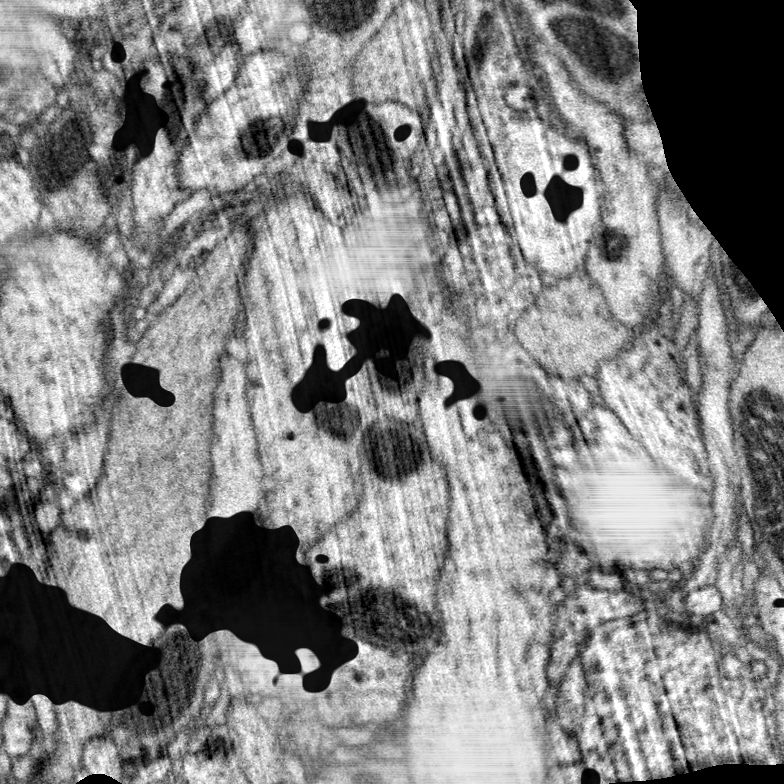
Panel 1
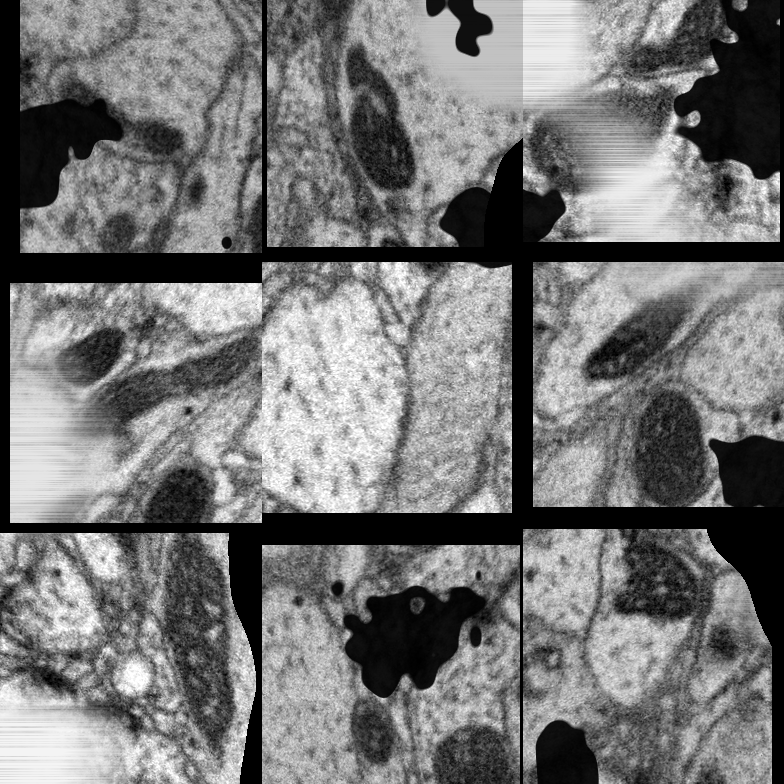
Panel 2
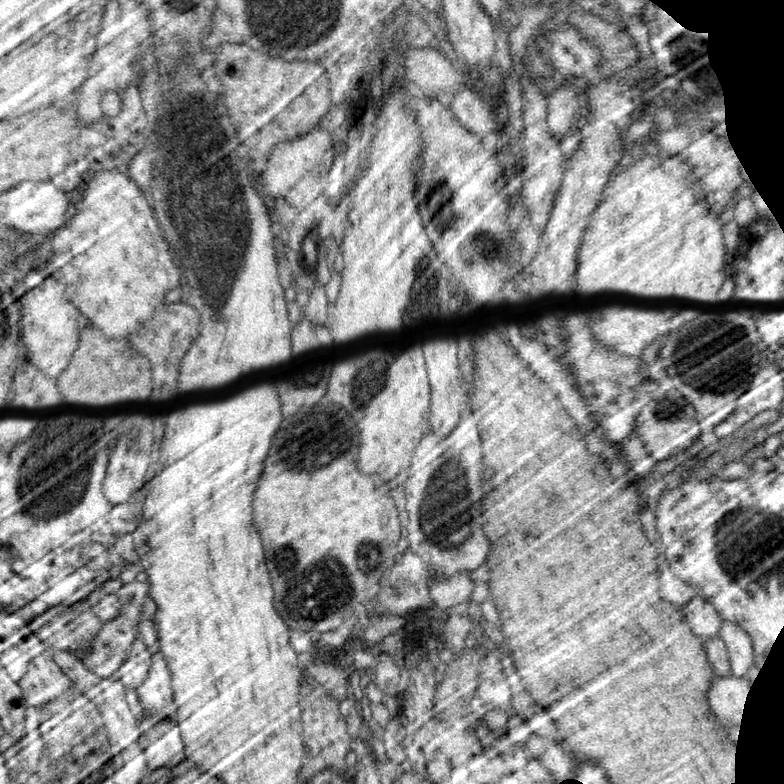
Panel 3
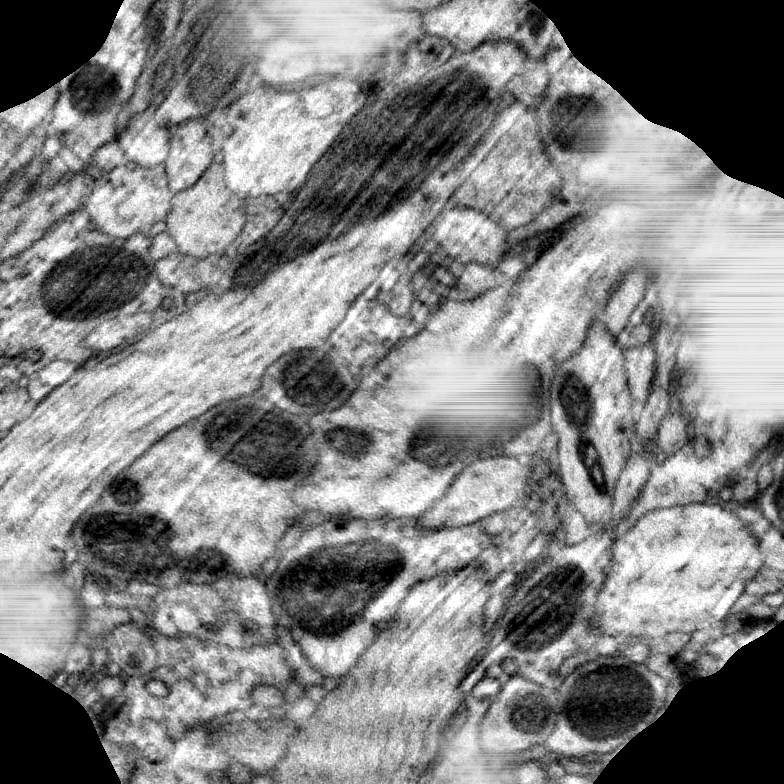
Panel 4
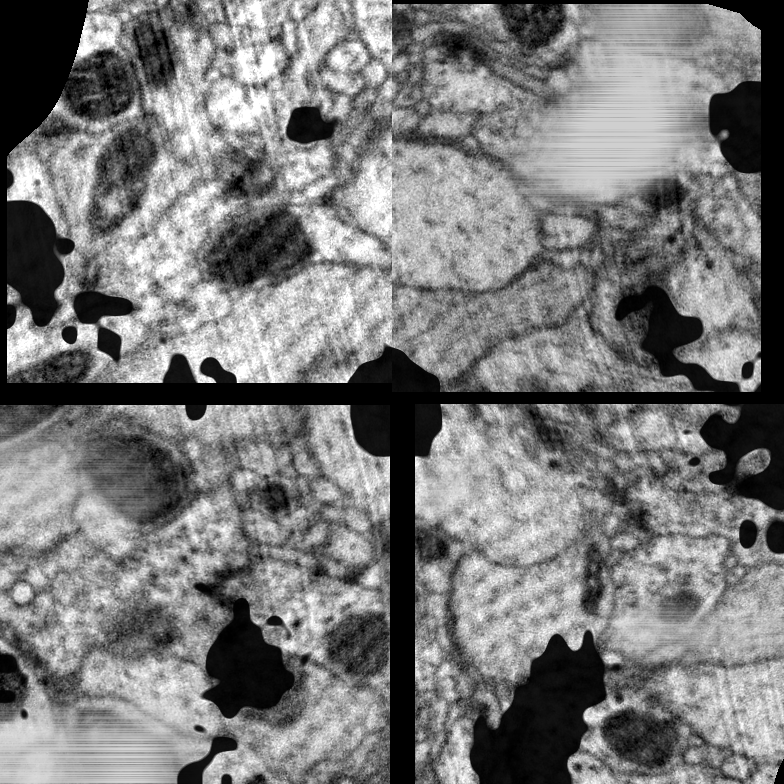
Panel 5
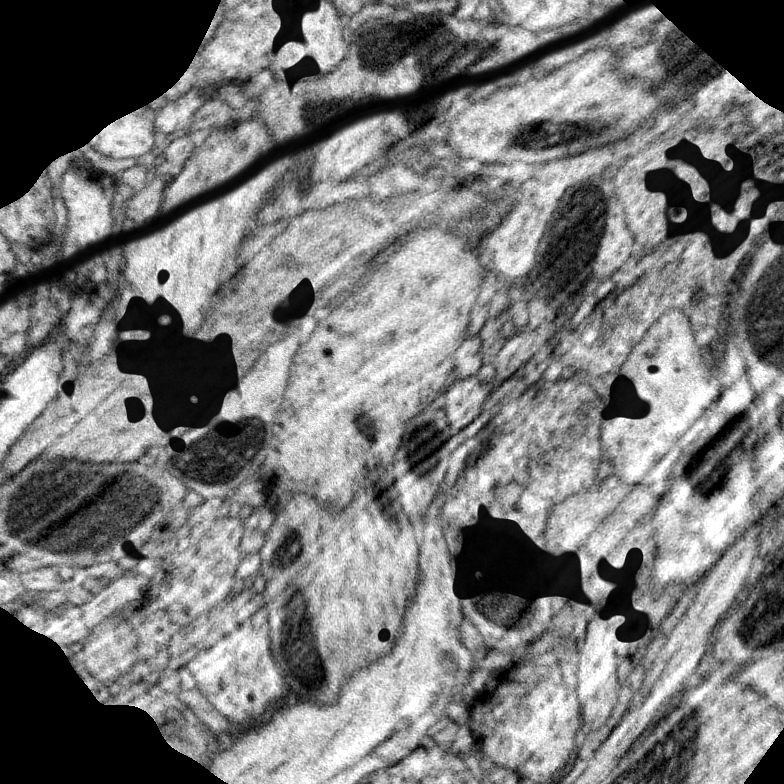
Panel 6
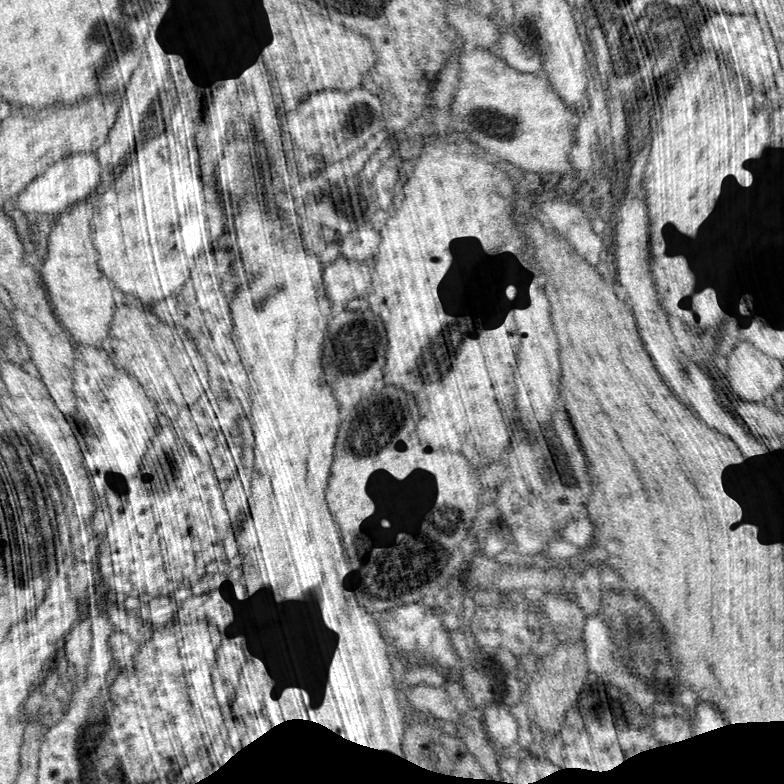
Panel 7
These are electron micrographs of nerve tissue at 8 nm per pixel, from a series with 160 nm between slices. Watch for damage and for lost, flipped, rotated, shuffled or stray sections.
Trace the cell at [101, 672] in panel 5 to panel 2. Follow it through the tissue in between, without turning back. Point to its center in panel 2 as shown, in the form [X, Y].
[555, 571]

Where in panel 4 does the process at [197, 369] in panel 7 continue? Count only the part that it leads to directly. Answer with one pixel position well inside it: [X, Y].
[205, 219]

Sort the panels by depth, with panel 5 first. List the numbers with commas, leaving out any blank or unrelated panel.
5, 2, 6, 1, 7, 3, 4

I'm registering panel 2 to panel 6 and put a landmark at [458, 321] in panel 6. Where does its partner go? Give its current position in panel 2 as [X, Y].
[319, 603]

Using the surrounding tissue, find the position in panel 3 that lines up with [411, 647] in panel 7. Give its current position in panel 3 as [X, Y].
[313, 678]

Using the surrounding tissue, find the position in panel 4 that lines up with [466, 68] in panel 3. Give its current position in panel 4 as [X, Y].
[648, 303]

